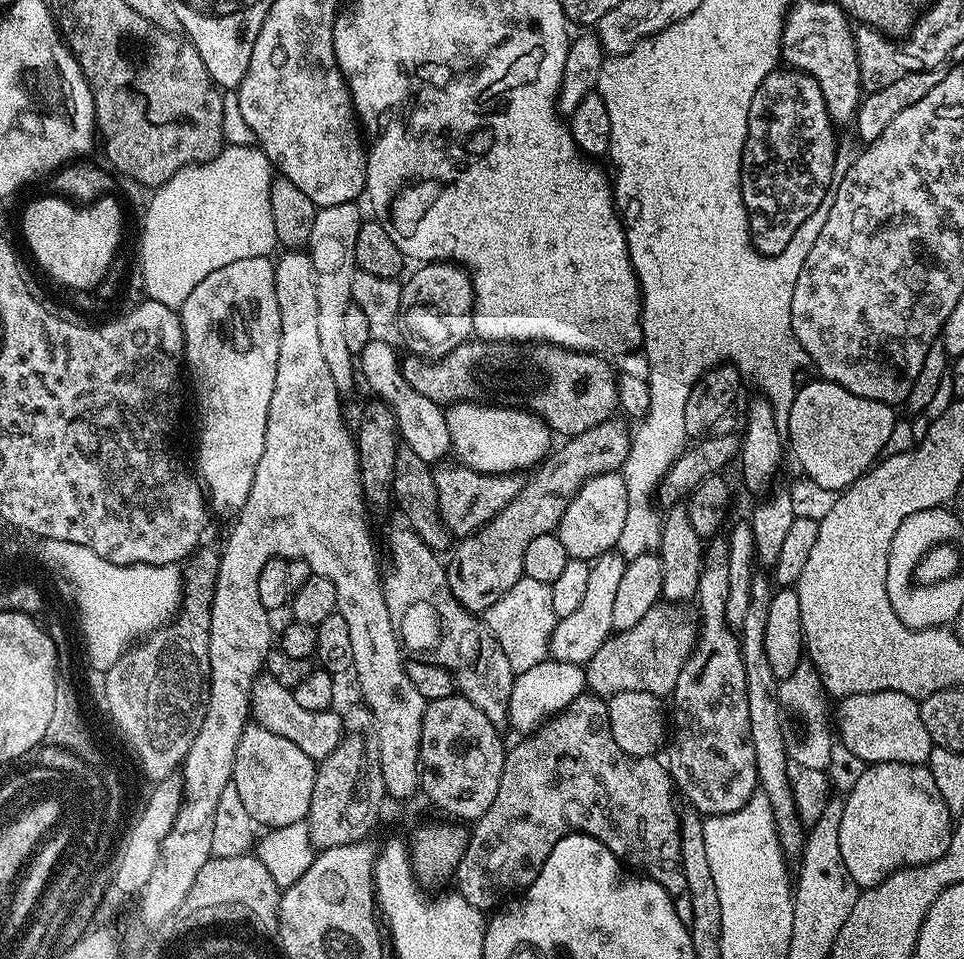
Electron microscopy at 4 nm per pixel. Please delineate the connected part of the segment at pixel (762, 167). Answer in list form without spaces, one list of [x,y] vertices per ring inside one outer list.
[[[777,70],[762,78],[762,86],[758,86],[754,102],[750,102],[748,137],[740,159],[740,193],[748,211],[748,230],[752,233],[752,244],[762,255],[783,257],[792,237],[829,199],[836,176],[836,131],[837,125],[826,108],[826,98],[822,98],[822,90],[813,76],[795,70]]]

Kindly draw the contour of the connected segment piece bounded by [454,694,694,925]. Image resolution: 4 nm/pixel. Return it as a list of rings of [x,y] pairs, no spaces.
[[[595,694],[578,696],[535,732],[520,738],[513,748],[511,745],[507,749],[498,794],[494,794],[490,810],[471,825],[472,837],[471,834],[467,837],[464,852],[454,871],[455,891],[466,898],[470,906],[492,910],[505,898],[523,892],[532,885],[534,878],[538,878],[546,858],[550,858],[550,850],[554,850],[563,836],[569,832],[585,832],[598,838],[598,842],[605,844],[625,865],[633,864],[628,866],[661,884],[671,894],[678,918],[691,925],[694,910],[690,910],[686,874],[682,874],[681,813],[676,812],[677,797],[672,775],[661,761],[659,764],[656,756],[632,757],[623,752],[611,734],[608,703],[607,699]]]

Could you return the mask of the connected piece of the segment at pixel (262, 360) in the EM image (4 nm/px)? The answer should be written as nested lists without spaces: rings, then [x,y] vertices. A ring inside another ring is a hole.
[[[266,256],[238,258],[238,262],[230,262],[230,266],[222,266],[222,270],[202,278],[178,310],[184,335],[184,364],[187,375],[192,375],[196,408],[200,411],[195,471],[206,489],[211,511],[227,518],[234,518],[246,506],[250,486],[254,486],[254,470],[266,446],[266,422],[270,398],[274,398],[274,377],[278,374],[280,337],[278,298],[274,298],[275,269],[275,263]]]

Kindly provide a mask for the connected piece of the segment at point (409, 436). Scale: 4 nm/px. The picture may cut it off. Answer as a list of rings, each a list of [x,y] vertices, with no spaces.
[[[373,338],[368,343],[366,350],[358,353],[358,372],[368,383],[371,395],[375,399],[383,400],[396,419],[396,425],[400,428],[400,438],[403,447],[414,450],[418,458],[429,462],[440,462],[449,455],[452,443],[450,442],[450,430],[446,426],[446,412],[441,405],[435,404],[430,398],[418,394],[410,382],[406,382],[402,367],[401,353],[396,353],[386,341]]]

